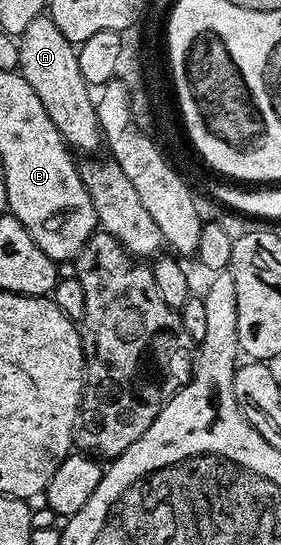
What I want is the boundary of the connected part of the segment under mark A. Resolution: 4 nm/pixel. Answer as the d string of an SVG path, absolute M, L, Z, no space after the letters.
M41 16L37 20L33 20L33 24L29 24L29 28L25 28L25 32L18 35L17 41L19 46L18 73L23 75L29 88L33 88L33 92L37 92L37 100L41 100L41 104L45 104L45 112L49 112L49 120L53 120L53 124L57 128L57 132L61 132L64 142L76 151L78 151L77 149L95 150L101 146L101 131L95 111L97 102L93 97L92 87L87 85L85 76L81 76L81 64L77 64L78 49L63 35L61 28L57 28L57 24L53 24L50 16Z

